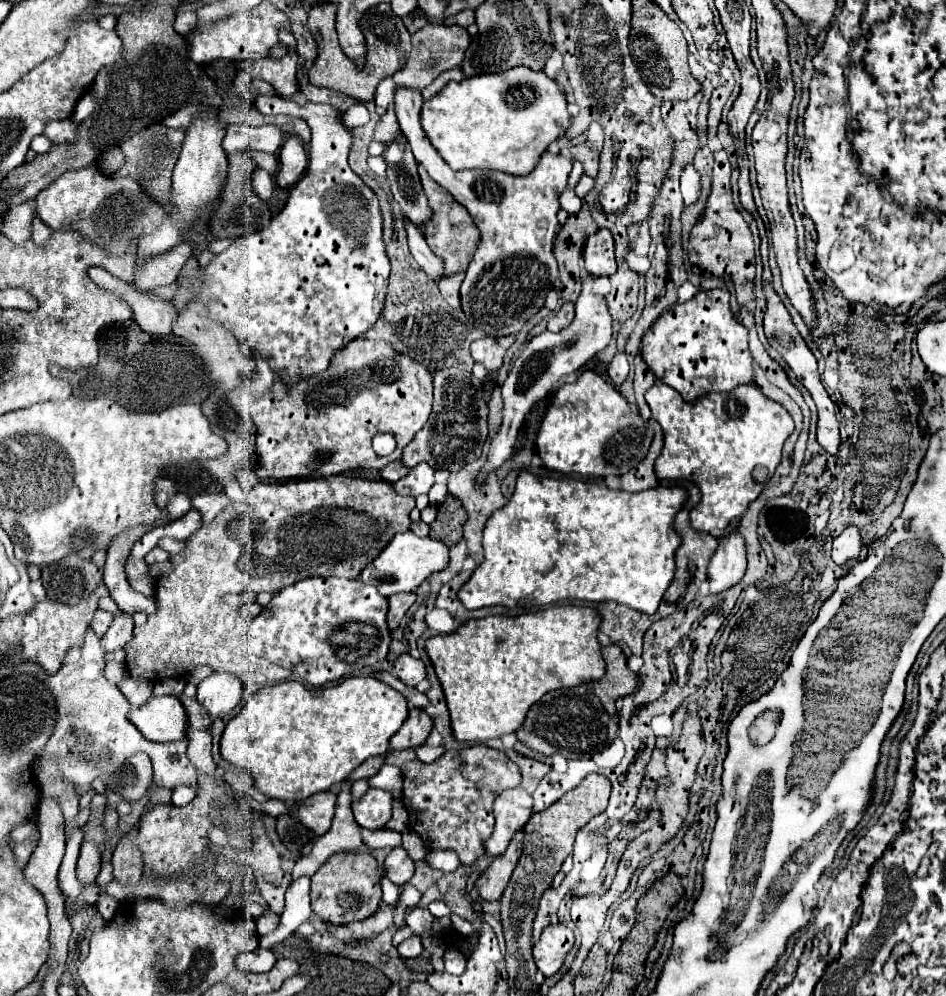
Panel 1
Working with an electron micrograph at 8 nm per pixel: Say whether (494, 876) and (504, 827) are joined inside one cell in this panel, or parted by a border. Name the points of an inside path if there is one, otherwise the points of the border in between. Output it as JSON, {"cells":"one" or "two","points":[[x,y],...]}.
{"cells":"two","points":[[491,858],[495,858],[499,855],[502,855],[507,850],[509,843],[515,836],[515,833],[517,833],[517,831],[524,830]]}

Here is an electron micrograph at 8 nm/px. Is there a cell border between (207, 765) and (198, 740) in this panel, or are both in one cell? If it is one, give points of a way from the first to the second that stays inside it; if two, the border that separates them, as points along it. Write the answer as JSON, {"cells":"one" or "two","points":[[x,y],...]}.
{"cells":"one","points":[[197,753]]}

